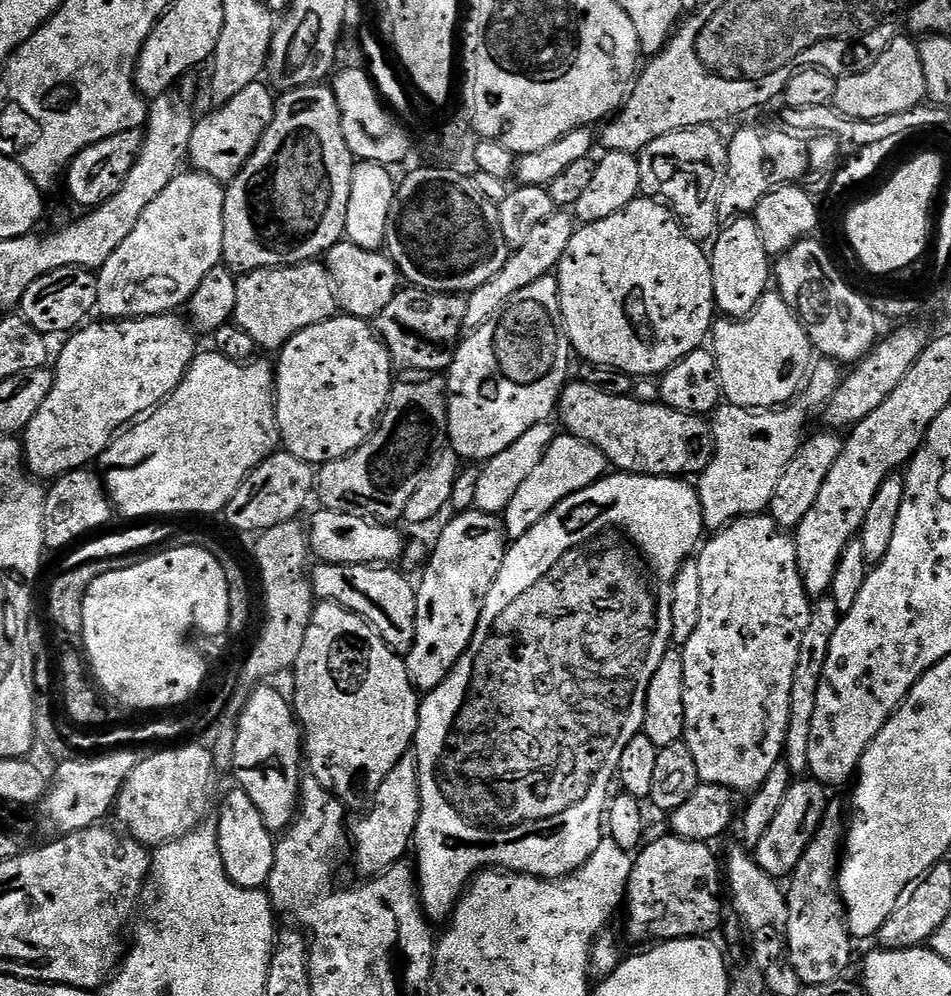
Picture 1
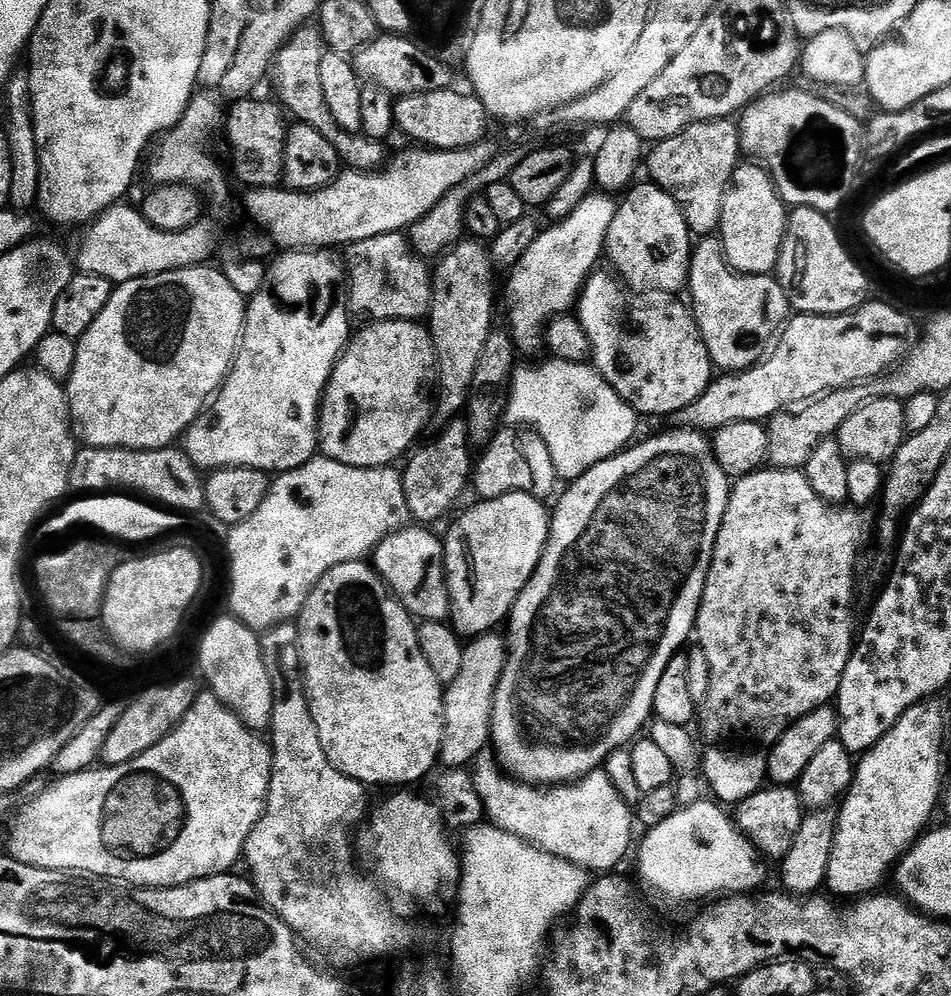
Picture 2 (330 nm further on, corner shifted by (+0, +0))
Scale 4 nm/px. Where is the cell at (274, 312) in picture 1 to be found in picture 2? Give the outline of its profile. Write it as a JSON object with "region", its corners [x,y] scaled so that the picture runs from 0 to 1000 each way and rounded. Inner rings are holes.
{"region":[[[420,233],[397,235],[393,239],[365,246],[364,253],[364,300],[371,318],[380,317],[383,323],[442,323],[454,312],[452,271],[434,253],[428,236]]]}

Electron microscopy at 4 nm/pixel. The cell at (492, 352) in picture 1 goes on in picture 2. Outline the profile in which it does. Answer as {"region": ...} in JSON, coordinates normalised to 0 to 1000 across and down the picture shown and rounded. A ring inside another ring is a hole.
{"region":[[[624,195],[617,197],[594,221],[586,221],[579,227],[567,234],[564,242],[549,255],[549,259],[537,270],[534,281],[534,326],[538,343],[548,354],[564,353],[571,350],[574,345],[573,337],[576,332],[576,325],[590,315],[597,315],[607,308],[610,295],[614,291],[614,284],[618,278],[628,272],[627,265],[636,256],[635,244],[641,231],[641,223],[646,223],[650,205],[637,195]]]}

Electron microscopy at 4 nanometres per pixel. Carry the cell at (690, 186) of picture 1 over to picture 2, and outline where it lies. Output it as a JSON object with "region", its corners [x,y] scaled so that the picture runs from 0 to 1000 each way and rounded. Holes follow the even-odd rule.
{"region":[[[769,119],[743,120],[737,124],[727,124],[721,131],[693,142],[687,149],[690,150],[687,153],[685,150],[679,157],[679,173],[681,169],[682,175],[686,176],[682,177],[685,184],[691,185],[693,189],[703,193],[712,201],[729,238],[748,238],[757,228],[761,196],[772,171],[780,161],[777,128]]]}

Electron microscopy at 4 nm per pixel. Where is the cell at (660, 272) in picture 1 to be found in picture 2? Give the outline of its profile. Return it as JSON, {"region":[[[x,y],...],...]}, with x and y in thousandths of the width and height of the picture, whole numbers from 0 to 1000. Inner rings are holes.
{"region":[[[685,183],[672,185],[661,188],[655,198],[657,201],[651,202],[635,244],[637,261],[648,268],[647,276],[665,289],[718,294],[723,287],[730,238],[723,231],[715,205],[703,193]]]}

